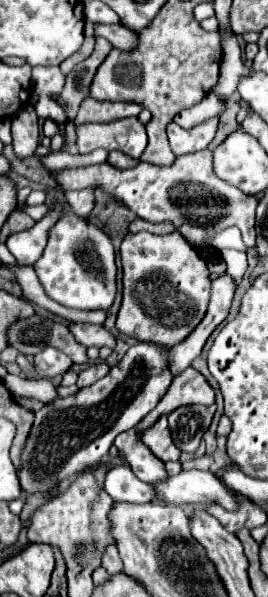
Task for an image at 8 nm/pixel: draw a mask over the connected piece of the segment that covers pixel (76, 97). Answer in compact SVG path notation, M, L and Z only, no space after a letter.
M96 37L96 47L94 47L92 55L88 59L80 61L72 69L72 73L66 75L64 89L58 95L54 95L54 101L64 109L68 121L72 121L78 115L80 103L90 97L92 79L94 79L98 67L102 65L102 61L106 59L106 55L110 53L110 49L112 49L110 41L106 41L104 37Z

